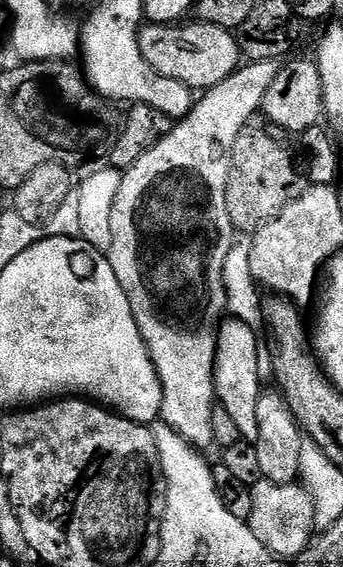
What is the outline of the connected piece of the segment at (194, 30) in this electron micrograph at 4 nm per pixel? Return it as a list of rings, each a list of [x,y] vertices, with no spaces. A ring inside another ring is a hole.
[[[198,20],[182,26],[153,22],[139,28],[141,56],[145,56],[152,68],[161,72],[161,76],[169,76],[169,80],[177,80],[193,92],[202,92],[221,84],[221,80],[239,69],[239,40],[232,31]]]

